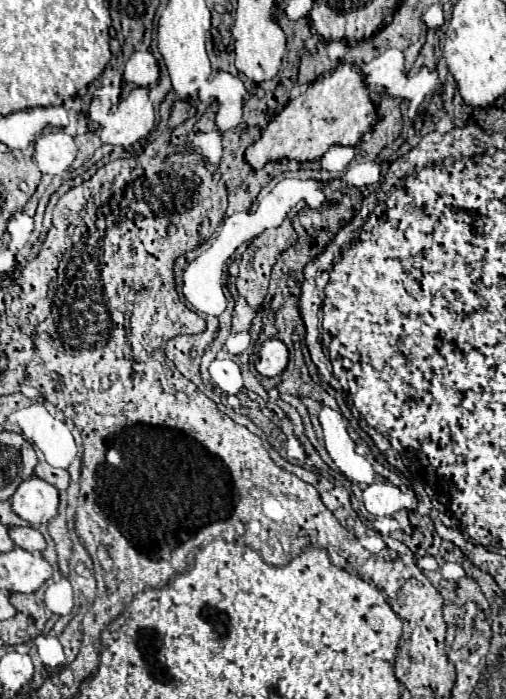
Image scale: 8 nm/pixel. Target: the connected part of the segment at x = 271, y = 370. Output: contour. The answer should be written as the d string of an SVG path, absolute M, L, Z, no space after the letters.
M266 340L260 348L260 354L256 360L256 370L266 378L274 378L284 372L286 364L288 364L286 344L280 340Z

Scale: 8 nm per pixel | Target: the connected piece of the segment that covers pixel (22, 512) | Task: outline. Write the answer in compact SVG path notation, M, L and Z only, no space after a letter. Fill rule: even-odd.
M32 476L18 486L10 502L14 512L28 524L46 524L58 514L58 488L38 476Z

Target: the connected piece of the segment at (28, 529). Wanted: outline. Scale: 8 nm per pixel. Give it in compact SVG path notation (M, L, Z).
M16 526L10 528L10 538L14 540L16 546L28 550L28 552L42 552L46 548L44 536L32 528L32 526Z

